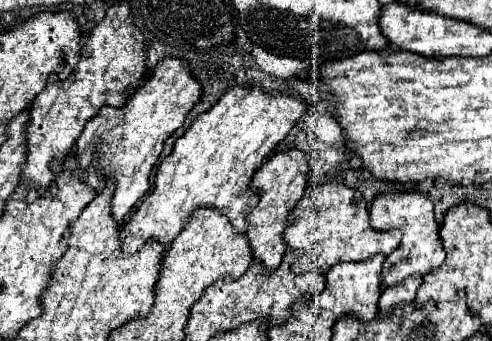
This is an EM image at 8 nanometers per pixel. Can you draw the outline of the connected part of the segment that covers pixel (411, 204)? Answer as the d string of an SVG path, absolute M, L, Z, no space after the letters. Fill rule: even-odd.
M384 191L376 193L372 205L370 205L370 219L374 229L388 231L398 229L402 231L402 241L392 255L384 261L384 273L382 273L382 287L398 285L408 275L426 275L434 267L442 265L446 259L444 247L440 245L440 225L434 219L434 205L428 197L420 193L400 193L400 191Z

